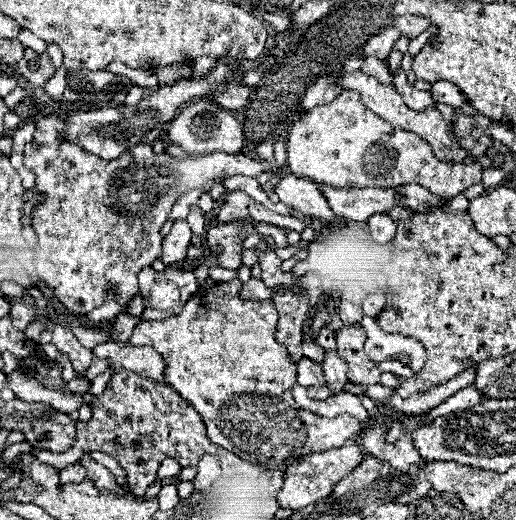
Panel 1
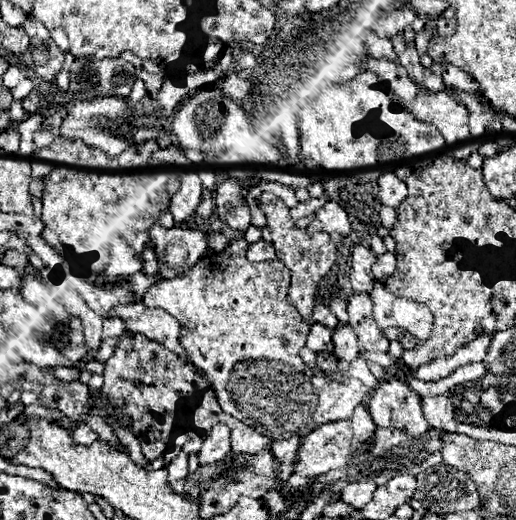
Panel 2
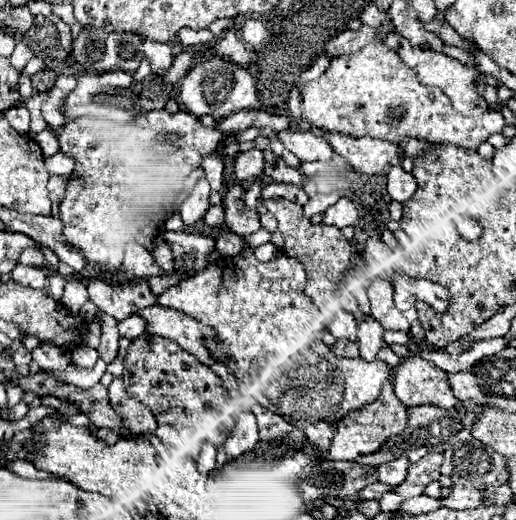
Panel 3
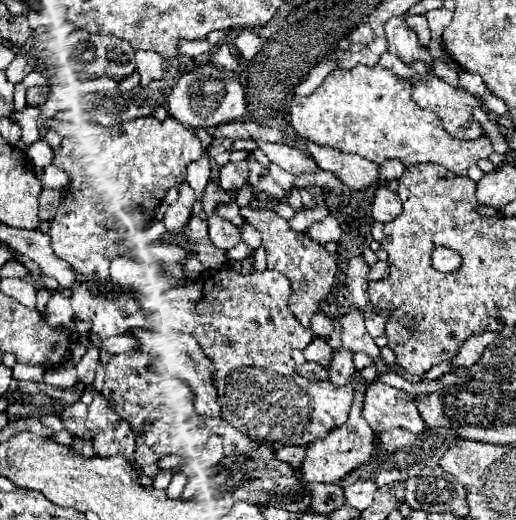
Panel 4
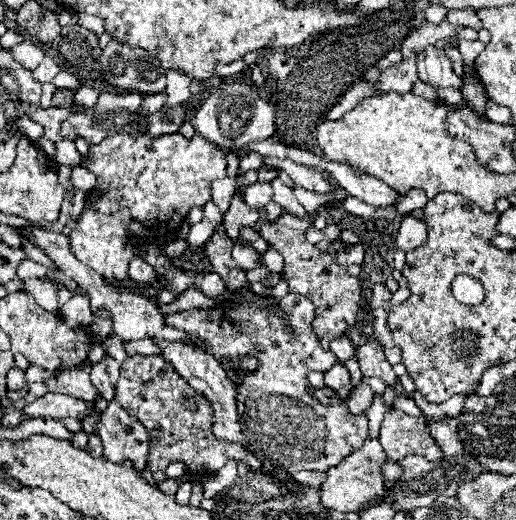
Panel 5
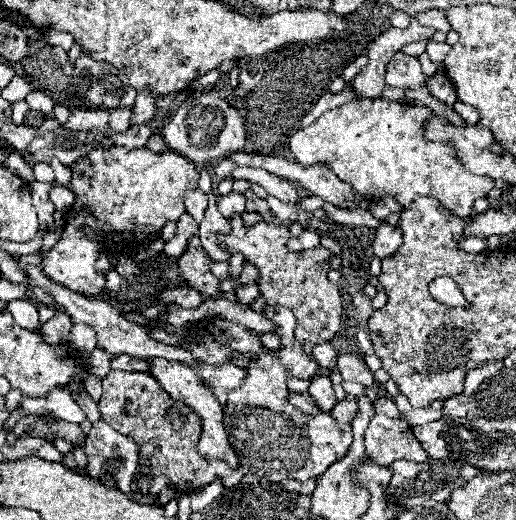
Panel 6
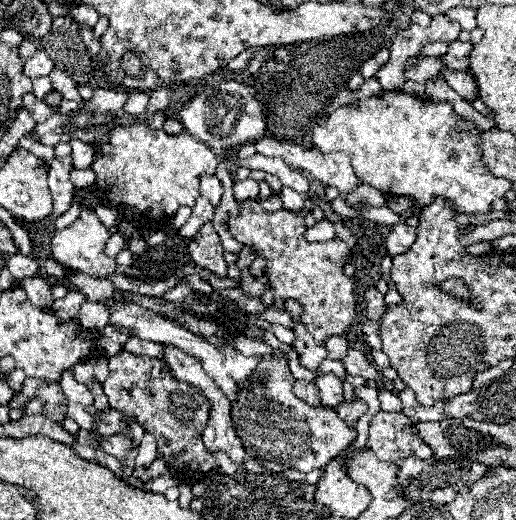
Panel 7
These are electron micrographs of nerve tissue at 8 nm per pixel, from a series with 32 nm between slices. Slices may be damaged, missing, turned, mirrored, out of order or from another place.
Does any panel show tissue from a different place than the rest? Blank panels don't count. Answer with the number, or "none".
none

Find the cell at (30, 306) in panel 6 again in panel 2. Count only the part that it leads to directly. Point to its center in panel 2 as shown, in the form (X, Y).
(8, 278)

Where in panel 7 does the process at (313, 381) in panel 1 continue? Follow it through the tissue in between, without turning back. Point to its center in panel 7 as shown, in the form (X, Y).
(332, 390)

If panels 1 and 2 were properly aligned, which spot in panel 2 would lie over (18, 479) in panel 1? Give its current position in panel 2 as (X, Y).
(28, 443)

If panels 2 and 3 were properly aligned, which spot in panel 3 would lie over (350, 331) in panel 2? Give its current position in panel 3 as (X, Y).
(373, 315)

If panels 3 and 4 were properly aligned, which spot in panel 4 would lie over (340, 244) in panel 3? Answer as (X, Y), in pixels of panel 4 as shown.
(323, 260)

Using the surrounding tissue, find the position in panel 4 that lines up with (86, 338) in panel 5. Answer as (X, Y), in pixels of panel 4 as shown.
(69, 336)

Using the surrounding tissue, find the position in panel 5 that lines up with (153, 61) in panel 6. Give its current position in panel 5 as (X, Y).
(184, 47)

